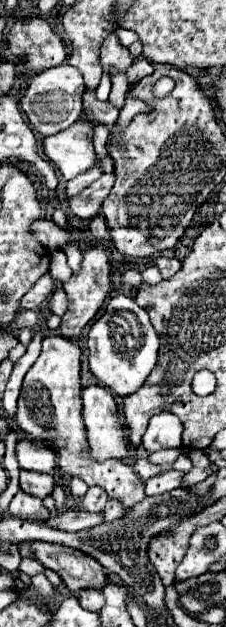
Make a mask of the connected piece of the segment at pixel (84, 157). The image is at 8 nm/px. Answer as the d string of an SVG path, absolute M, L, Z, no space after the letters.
M82 113L82 117L74 125L64 129L62 133L56 133L56 135L50 135L50 137L44 139L44 153L60 169L60 173L64 175L66 181L70 181L76 175L88 171L98 161L92 137L94 137L94 121L86 119L86 113Z

